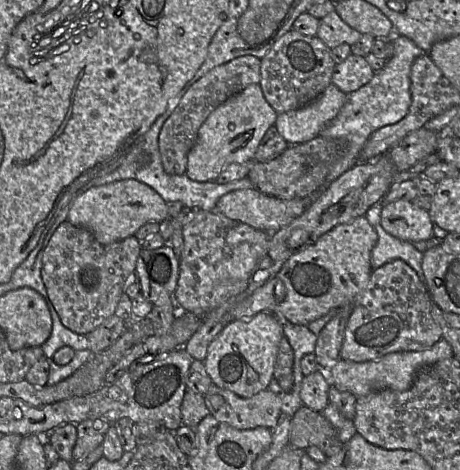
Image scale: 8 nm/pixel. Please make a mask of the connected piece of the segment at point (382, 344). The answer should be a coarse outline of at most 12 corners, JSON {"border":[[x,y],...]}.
{"border":[[403,260],[373,269],[340,358],[364,362],[442,338]]}

